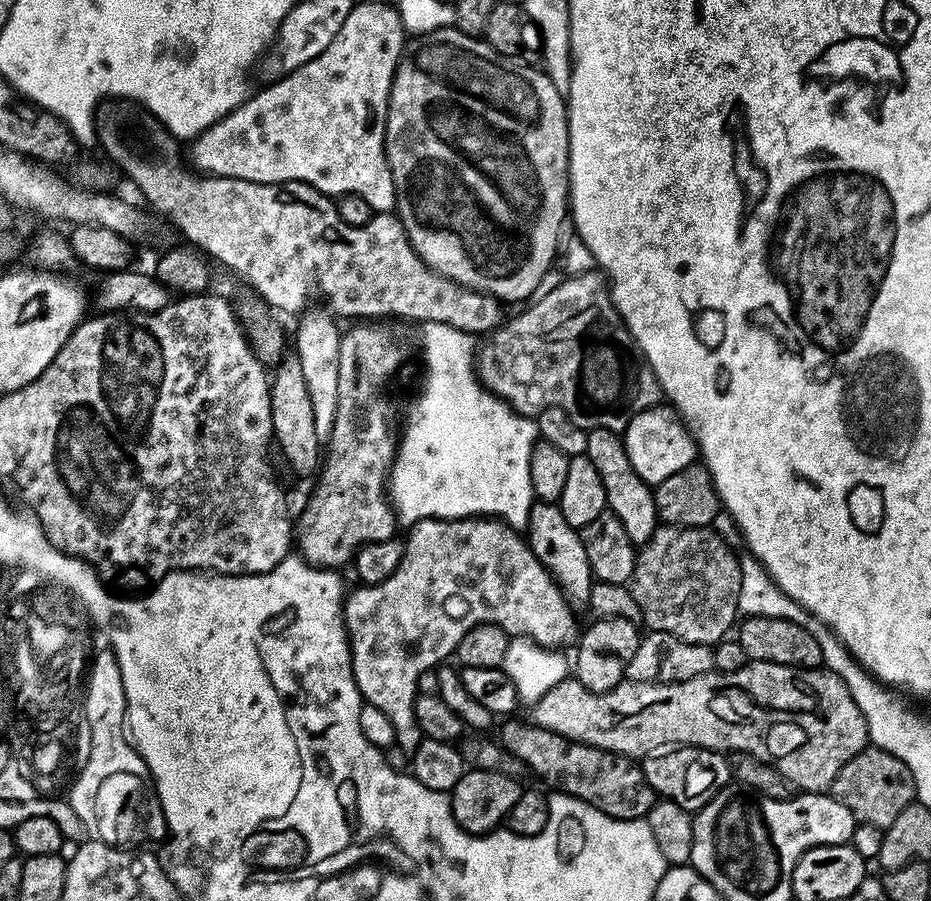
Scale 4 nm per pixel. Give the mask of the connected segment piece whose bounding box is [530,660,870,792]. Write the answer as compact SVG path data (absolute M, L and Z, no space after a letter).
M761 660L751 661L746 666L742 666L742 670L734 670L733 672L713 670L702 674L698 678L690 678L686 682L678 682L677 684L639 684L633 680L628 680L614 686L608 692L591 692L586 690L586 686L579 684L575 678L569 678L558 682L558 686L554 686L554 690L548 690L536 704L531 705L530 712L532 712L532 716L530 716L531 723L563 736L569 742L589 744L595 748L610 750L633 758L653 755L665 746L710 748L713 752L723 752L725 754L745 752L762 762L774 765L788 779L789 784L795 786L800 792L824 792L831 789L834 778L838 778L838 770L842 770L842 766L846 766L846 762L850 762L850 758L854 758L854 754L858 754L862 749L869 747L870 744L868 727L864 721L862 710L858 710L858 702L854 702L846 682L842 682L842 678L838 678L838 674L829 672L823 666L818 668L791 668L790 666L782 666L774 662L762 662Z

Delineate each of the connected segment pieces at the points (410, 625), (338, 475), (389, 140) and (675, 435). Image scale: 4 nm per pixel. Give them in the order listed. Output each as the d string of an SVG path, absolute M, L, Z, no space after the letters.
M466 516L462 520L420 520L417 524L411 525L407 529L408 536L404 540L404 553L402 562L388 575L388 577L379 582L368 582L364 588L356 588L347 593L344 601L344 624L348 628L348 645L352 651L352 677L358 686L364 704L378 706L382 714L394 722L396 731L396 743L402 746L409 754L416 752L421 740L425 739L423 730L418 726L416 715L414 714L414 702L418 695L416 689L416 679L424 670L430 670L437 666L443 665L447 656L451 657L455 653L458 642L462 642L466 630L470 630L479 624L497 624L500 629L507 632L509 637L515 638L525 636L527 640L533 640L541 648L551 648L553 650L563 649L563 644L571 645L577 639L578 627L576 628L576 616L571 604L564 596L564 592L554 582L554 578L538 562L538 558L530 550L527 539L517 529L505 524L499 518L485 518L482 516Z
M356 322L352 329L345 331L340 337L340 353L338 354L338 414L334 418L334 430L326 442L326 455L322 460L322 467L318 472L318 479L315 481L316 489L312 492L312 497L308 500L308 505L304 508L304 513L298 516L298 552L303 556L313 568L331 568L333 570L343 569L343 564L353 563L356 551L361 544L370 542L382 542L391 540L397 535L398 521L396 512L392 509L392 502L388 499L388 478L392 471L392 462L396 459L396 449L398 447L398 436L392 433L392 420L396 416L396 400L388 393L388 387L392 384L392 379L407 366L412 360L412 355L417 355L418 340L408 332L403 332L400 328L391 328L388 322Z
M455 26L439 28L424 35L409 39L394 74L392 89L388 95L388 117L384 123L384 153L394 178L396 206L394 212L405 228L410 246L439 276L453 280L463 288L484 292L501 302L524 300L537 295L536 287L552 268L552 259L557 259L562 244L560 227L566 224L570 212L568 202L568 105L565 97L550 82L539 67L523 64L523 59L504 56L495 52L483 39L468 36Z
M653 406L642 409L629 420L622 433L626 446L626 454L630 458L630 466L649 486L666 482L670 474L678 474L678 470L686 470L697 463L698 449L684 421L680 419L676 409L671 406Z

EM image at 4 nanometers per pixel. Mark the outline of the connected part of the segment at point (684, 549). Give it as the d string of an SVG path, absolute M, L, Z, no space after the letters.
M657 526L654 534L647 542L639 545L636 554L636 565L632 571L630 587L634 594L634 602L638 602L638 610L640 611L640 619L643 627L648 632L661 632L662 634L674 634L674 638L682 638L682 642L692 642L694 644L706 644L715 646L729 635L728 632L733 631L734 625L740 616L740 607L738 606L738 594L742 590L742 570L737 553L732 553L733 545L729 541L720 537L719 531L707 528L673 528L671 526Z

